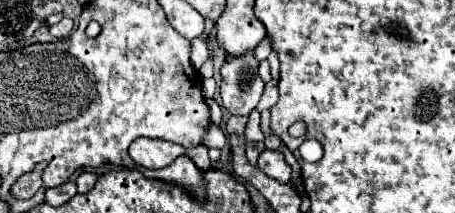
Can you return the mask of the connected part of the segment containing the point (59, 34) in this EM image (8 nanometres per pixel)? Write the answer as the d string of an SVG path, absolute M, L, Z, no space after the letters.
M62 16L62 20L60 20L56 26L52 26L52 28L50 28L50 34L52 34L54 38L58 38L58 40L64 40L64 38L68 38L68 36L70 36L72 28L74 28L72 20L70 20L68 16Z

